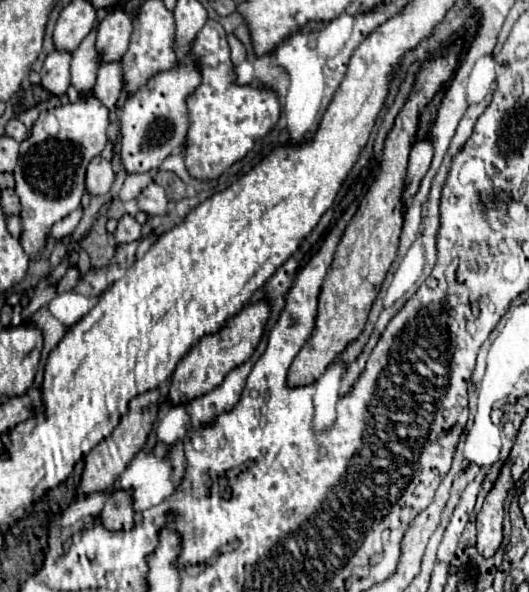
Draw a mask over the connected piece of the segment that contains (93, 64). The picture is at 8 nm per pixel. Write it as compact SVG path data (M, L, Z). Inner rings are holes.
M98 23L92 27L88 37L80 43L80 47L72 53L72 85L80 93L80 97L86 97L92 93L96 85L96 73L98 73L98 61L96 61L96 49L94 49L94 39L96 39L96 29Z

